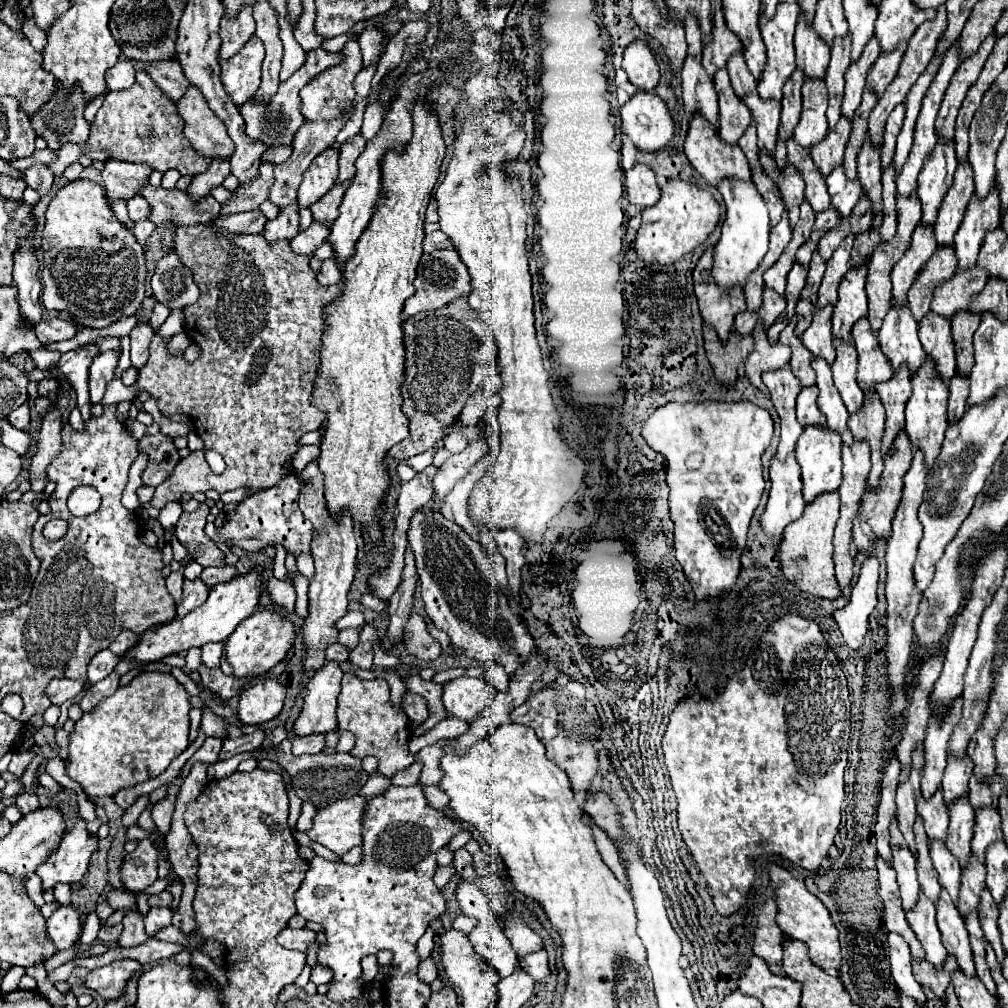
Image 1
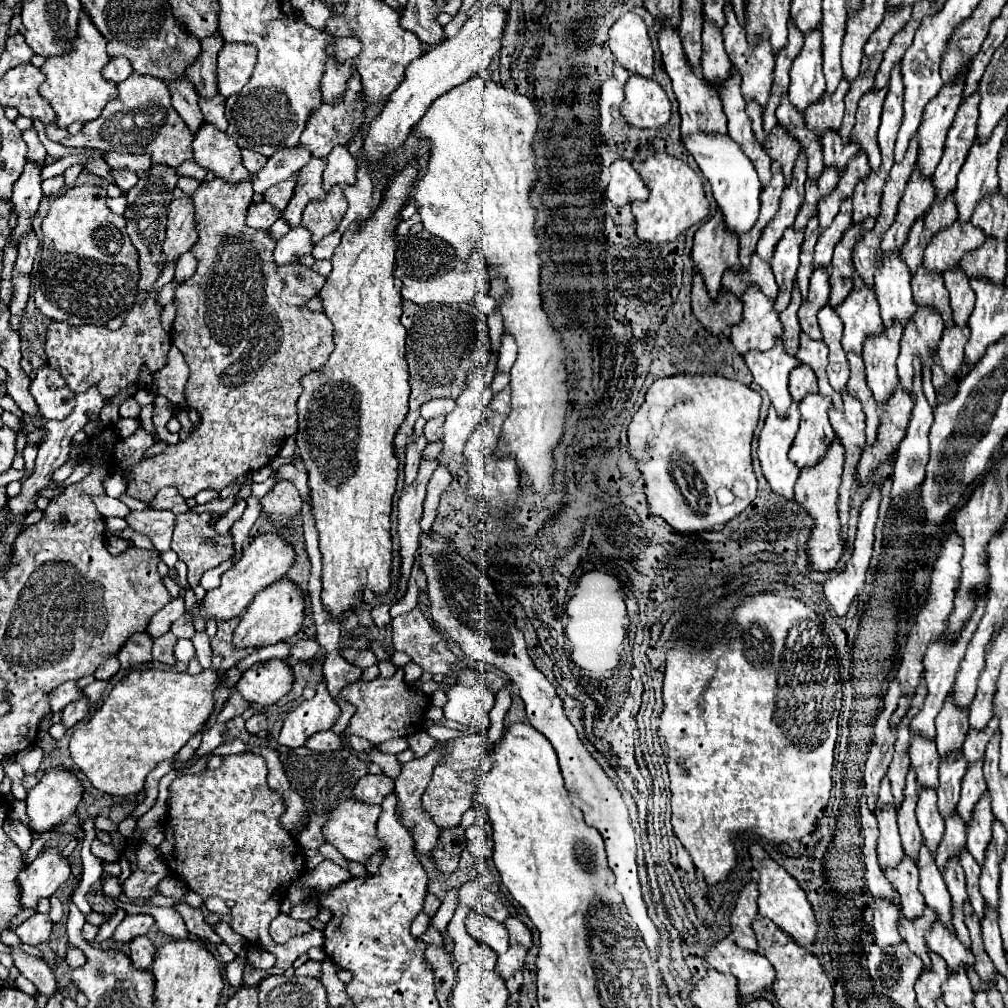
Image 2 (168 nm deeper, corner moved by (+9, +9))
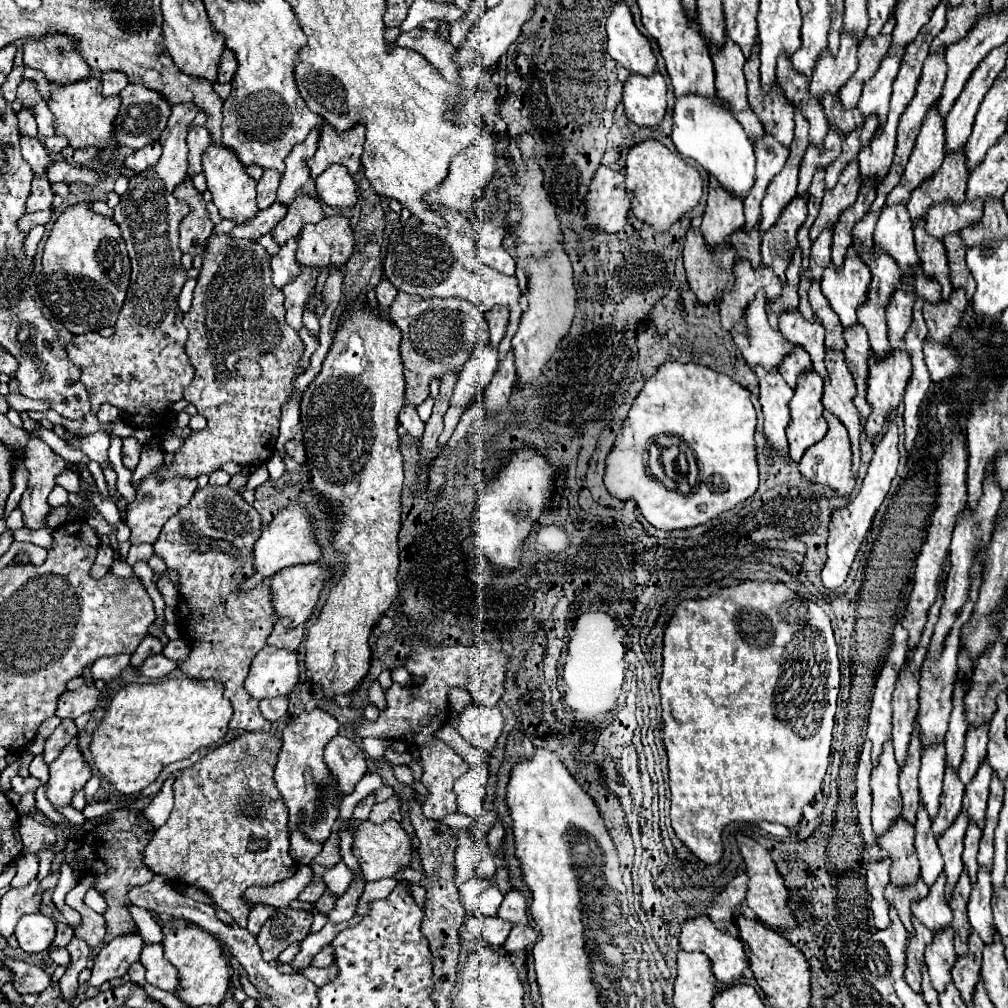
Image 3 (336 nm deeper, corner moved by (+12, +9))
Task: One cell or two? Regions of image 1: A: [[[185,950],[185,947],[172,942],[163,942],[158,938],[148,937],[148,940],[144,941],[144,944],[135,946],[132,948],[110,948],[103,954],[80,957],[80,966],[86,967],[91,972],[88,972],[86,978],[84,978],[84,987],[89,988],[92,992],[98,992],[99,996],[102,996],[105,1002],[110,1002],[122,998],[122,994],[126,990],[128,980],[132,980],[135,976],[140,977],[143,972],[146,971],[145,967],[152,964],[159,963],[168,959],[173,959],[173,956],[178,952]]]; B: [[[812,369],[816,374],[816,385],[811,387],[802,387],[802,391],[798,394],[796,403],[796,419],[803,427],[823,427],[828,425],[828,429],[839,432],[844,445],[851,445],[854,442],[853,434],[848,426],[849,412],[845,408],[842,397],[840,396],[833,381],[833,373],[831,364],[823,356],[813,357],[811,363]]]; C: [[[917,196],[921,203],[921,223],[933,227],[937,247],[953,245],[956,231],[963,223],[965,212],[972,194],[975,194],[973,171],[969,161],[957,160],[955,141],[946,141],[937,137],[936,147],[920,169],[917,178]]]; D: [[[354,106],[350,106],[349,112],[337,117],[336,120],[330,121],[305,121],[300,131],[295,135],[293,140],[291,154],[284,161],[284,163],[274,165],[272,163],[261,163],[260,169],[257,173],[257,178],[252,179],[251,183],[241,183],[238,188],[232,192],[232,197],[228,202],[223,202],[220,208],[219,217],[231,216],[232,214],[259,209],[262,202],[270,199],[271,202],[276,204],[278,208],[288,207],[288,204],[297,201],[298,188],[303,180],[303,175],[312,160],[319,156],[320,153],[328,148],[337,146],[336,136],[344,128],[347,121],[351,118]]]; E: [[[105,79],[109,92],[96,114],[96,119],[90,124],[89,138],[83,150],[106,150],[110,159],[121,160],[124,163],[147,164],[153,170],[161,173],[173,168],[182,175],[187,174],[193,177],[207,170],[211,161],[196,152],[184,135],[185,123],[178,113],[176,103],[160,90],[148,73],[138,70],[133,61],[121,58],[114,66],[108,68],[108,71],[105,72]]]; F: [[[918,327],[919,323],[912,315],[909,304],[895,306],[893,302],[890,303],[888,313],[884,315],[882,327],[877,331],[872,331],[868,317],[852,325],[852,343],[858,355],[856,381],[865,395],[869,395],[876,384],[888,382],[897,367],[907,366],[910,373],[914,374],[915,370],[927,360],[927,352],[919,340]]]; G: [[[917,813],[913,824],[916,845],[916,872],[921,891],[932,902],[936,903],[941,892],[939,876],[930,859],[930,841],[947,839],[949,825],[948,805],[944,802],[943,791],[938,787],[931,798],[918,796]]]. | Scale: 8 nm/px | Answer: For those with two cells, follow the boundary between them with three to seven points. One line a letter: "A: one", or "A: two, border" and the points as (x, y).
A: two, border (145, 966), (136, 960), (124, 958), (102, 966), (100, 965), (91, 971)
B: two, border (816, 385), (818, 389), (816, 403), (826, 423)
C: two, border (960, 162), (954, 170), (951, 185), (939, 205), (938, 215), (933, 226)
D: two, border (275, 165), (273, 168), (273, 181), (268, 193), (269, 197)
E: two, border (138, 70), (134, 75), (135, 80), (132, 85), (125, 89), (109, 91)
F: two, border (877, 331), (876, 338), (880, 349), (894, 369)
G: two, border (918, 813), (923, 827), (929, 841)

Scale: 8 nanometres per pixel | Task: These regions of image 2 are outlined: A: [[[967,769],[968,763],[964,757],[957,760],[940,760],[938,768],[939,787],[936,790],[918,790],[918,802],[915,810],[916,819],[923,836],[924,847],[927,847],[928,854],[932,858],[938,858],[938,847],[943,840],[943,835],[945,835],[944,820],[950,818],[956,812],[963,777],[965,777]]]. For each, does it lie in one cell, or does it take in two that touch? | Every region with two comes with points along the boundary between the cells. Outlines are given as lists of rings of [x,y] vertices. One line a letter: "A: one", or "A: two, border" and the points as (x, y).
A: two, border (936, 790), (936, 808), (944, 819)

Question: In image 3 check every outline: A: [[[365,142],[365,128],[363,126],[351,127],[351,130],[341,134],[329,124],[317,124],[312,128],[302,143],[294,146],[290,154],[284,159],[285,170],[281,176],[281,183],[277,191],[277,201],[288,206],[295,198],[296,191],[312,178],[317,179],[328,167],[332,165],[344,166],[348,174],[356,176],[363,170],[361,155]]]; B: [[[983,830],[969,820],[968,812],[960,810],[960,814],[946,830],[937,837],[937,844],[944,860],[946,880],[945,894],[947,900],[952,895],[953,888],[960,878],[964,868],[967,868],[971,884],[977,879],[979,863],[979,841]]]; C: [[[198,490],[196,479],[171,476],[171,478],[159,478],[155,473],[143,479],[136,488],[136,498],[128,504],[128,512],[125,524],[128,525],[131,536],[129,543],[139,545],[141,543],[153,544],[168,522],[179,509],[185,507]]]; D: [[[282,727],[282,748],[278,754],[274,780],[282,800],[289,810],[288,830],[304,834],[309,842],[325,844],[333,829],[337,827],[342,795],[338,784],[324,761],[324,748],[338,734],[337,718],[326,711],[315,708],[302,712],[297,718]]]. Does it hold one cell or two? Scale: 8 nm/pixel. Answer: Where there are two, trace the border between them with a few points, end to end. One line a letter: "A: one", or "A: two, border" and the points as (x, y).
A: two, border (324, 124), (315, 152), (306, 162), (311, 177)
B: two, border (970, 821), (967, 824), (962, 841), (961, 859), (965, 867)
C: one
D: one

